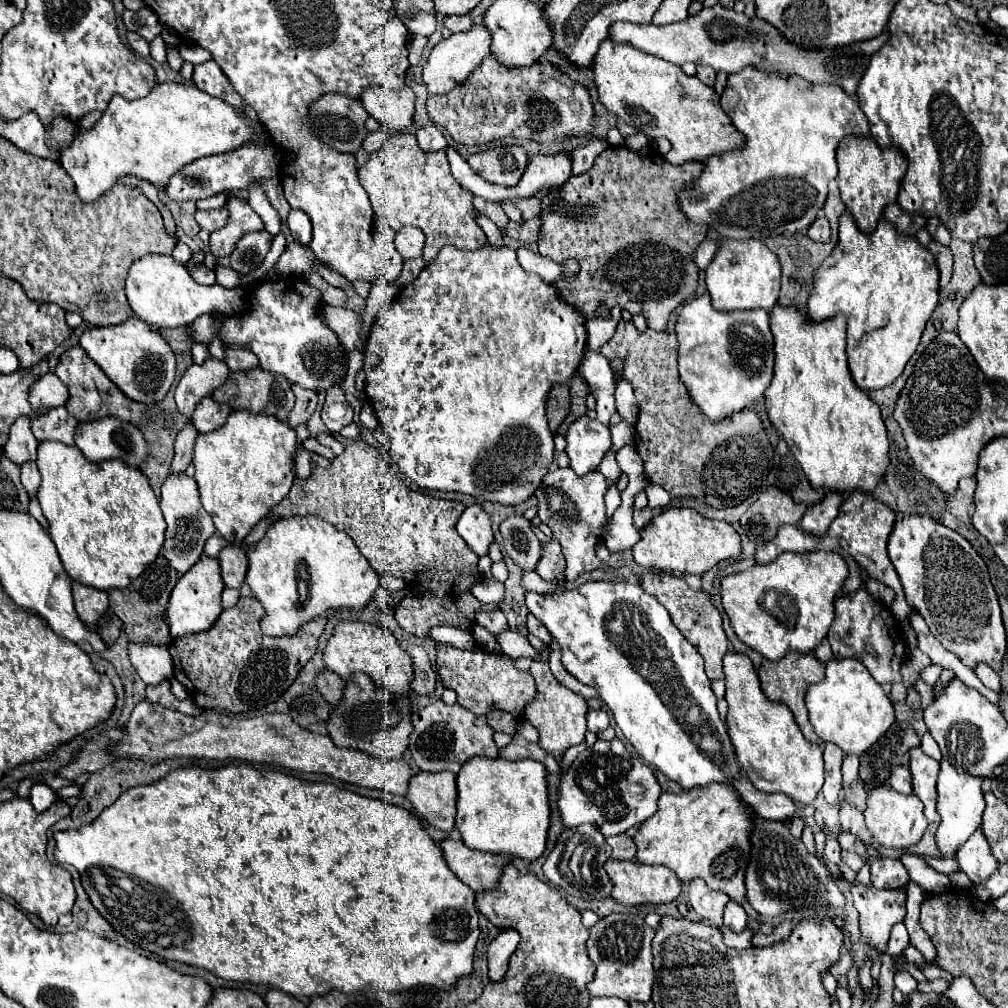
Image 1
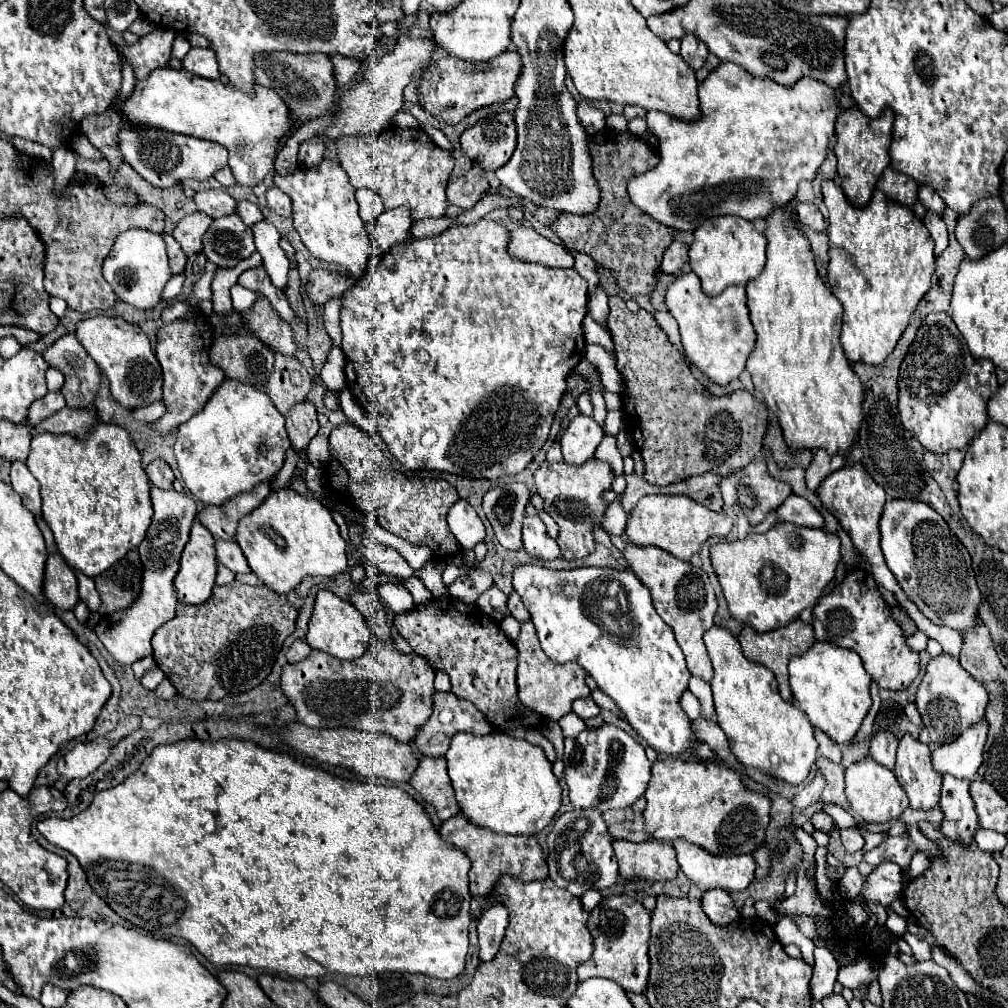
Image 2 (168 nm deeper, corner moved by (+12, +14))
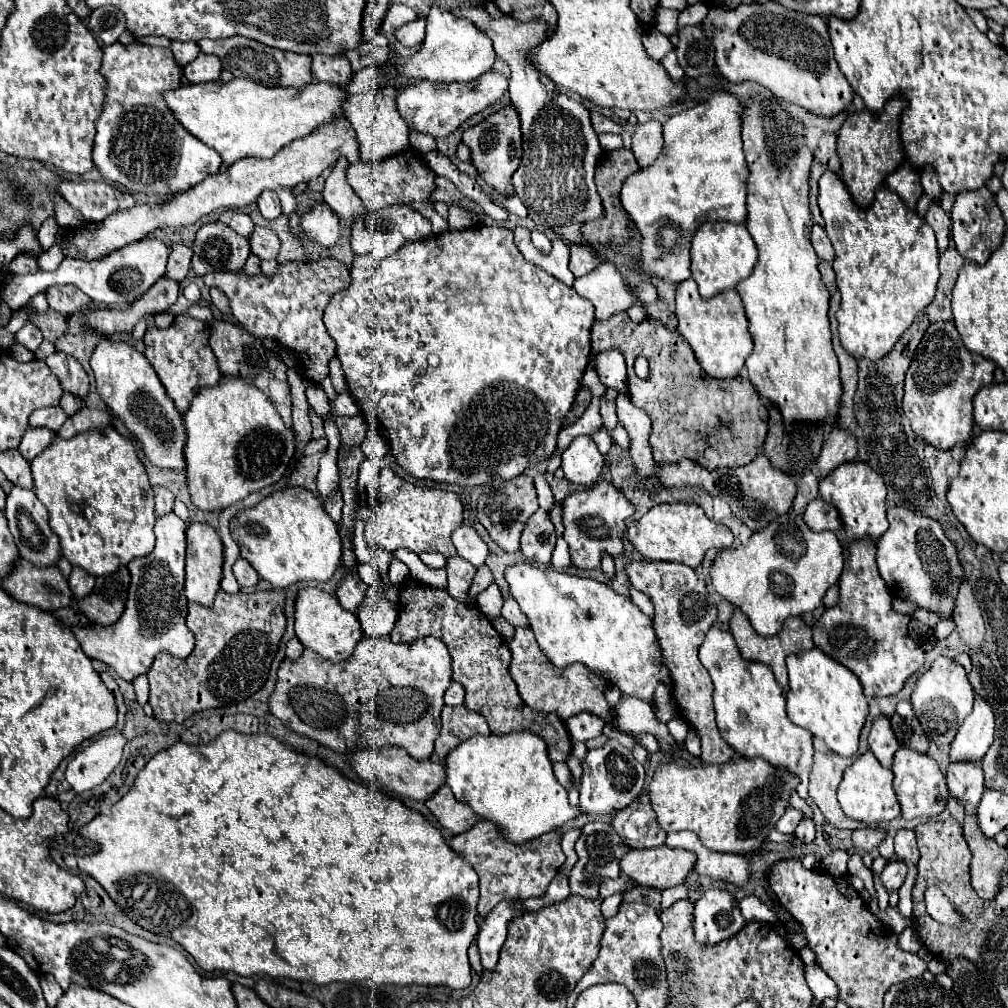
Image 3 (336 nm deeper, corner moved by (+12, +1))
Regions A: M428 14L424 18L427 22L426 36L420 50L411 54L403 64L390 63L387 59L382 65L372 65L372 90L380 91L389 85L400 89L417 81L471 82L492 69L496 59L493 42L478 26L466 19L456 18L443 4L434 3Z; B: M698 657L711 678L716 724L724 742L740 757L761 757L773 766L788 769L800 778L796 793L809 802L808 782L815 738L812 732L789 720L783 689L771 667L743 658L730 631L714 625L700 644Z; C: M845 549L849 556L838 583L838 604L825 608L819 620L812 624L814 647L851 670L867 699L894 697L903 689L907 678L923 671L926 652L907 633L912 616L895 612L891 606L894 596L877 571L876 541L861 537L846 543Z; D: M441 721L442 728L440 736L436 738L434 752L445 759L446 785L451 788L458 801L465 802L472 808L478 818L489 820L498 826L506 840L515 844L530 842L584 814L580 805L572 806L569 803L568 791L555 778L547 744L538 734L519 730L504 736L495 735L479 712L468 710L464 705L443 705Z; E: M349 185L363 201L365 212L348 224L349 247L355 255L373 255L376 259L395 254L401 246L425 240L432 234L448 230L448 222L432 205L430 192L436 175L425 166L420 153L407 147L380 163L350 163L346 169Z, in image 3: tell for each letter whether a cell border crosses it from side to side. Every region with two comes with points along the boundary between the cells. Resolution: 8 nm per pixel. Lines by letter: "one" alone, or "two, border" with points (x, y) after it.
A: one
B: one
C: one
D: two, border (492, 733), (472, 735), (464, 739), (445, 759)
E: two, border (365, 209), (379, 209), (386, 205), (404, 204), (422, 214), (430, 222), (432, 232)

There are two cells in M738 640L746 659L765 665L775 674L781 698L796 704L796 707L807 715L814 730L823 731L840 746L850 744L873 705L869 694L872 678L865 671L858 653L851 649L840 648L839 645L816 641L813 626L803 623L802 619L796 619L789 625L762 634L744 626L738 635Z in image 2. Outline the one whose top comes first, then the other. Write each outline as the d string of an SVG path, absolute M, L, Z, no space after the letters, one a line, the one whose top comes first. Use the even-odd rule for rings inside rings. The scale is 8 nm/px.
M796 619L789 625L762 634L756 633L751 627L744 626L740 635L738 635L738 640L746 659L768 667L775 674L781 698L789 703L794 703L793 693L789 684L789 660L791 656L803 655L814 645L816 639L814 638L813 626L803 623L802 619Z
M816 641L803 655L791 656L788 672L794 704L807 715L814 730L823 731L840 746L850 744L873 705L869 694L872 678L865 671L859 654L839 645Z

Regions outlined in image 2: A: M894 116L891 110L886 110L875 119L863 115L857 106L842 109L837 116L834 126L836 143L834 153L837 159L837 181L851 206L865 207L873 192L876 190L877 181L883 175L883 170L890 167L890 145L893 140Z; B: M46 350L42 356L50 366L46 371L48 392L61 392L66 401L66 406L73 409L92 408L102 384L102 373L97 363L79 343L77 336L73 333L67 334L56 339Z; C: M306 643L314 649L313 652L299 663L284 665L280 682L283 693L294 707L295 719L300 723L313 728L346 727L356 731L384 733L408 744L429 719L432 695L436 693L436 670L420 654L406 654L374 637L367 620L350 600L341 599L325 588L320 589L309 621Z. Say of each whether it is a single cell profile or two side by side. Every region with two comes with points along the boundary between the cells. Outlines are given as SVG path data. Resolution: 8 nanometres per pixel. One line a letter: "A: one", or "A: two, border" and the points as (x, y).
A: one
B: two, border (50, 366), (55, 368), (63, 377), (60, 391)
C: two, border (374, 637), (370, 641), (368, 649), (357, 658), (342, 659), (323, 650), (314, 650)

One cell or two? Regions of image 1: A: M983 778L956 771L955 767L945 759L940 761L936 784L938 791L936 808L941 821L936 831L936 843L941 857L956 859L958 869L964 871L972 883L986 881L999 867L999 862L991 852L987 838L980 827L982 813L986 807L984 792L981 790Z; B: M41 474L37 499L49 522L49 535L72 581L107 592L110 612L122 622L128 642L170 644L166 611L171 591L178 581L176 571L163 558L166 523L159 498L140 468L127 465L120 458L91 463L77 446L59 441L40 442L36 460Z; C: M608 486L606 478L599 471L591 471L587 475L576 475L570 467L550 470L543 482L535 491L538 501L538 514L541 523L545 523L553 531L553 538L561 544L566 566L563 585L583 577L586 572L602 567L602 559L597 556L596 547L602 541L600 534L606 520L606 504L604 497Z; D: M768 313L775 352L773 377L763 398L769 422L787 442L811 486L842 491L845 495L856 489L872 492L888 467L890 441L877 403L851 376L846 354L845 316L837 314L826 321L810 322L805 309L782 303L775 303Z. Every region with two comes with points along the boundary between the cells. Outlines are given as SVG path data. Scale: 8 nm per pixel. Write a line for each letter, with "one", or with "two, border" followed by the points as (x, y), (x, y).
A: two, border (979, 827), (954, 850), (954, 857)
B: two, border (160, 552), (125, 587), (113, 587), (107, 592)
C: one
D: one

